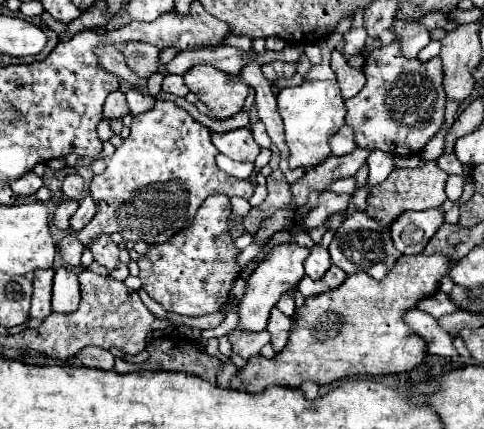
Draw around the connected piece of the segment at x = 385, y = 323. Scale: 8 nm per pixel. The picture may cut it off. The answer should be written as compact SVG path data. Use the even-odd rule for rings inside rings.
M403 255L397 259L393 271L383 281L377 281L365 273L355 273L345 279L345 283L329 293L321 293L317 297L305 299L303 307L295 311L293 325L289 331L289 341L283 351L279 351L273 359L263 355L251 357L243 369L231 377L231 387L259 393L265 391L269 385L281 385L297 389L303 381L313 381L317 385L329 385L333 381L353 377L353 375L389 375L389 373L403 373L417 367L427 351L425 341L409 331L403 321L403 315L409 307L415 307L423 297L433 295L439 287L439 281L445 273L449 273L451 265L445 255Z

